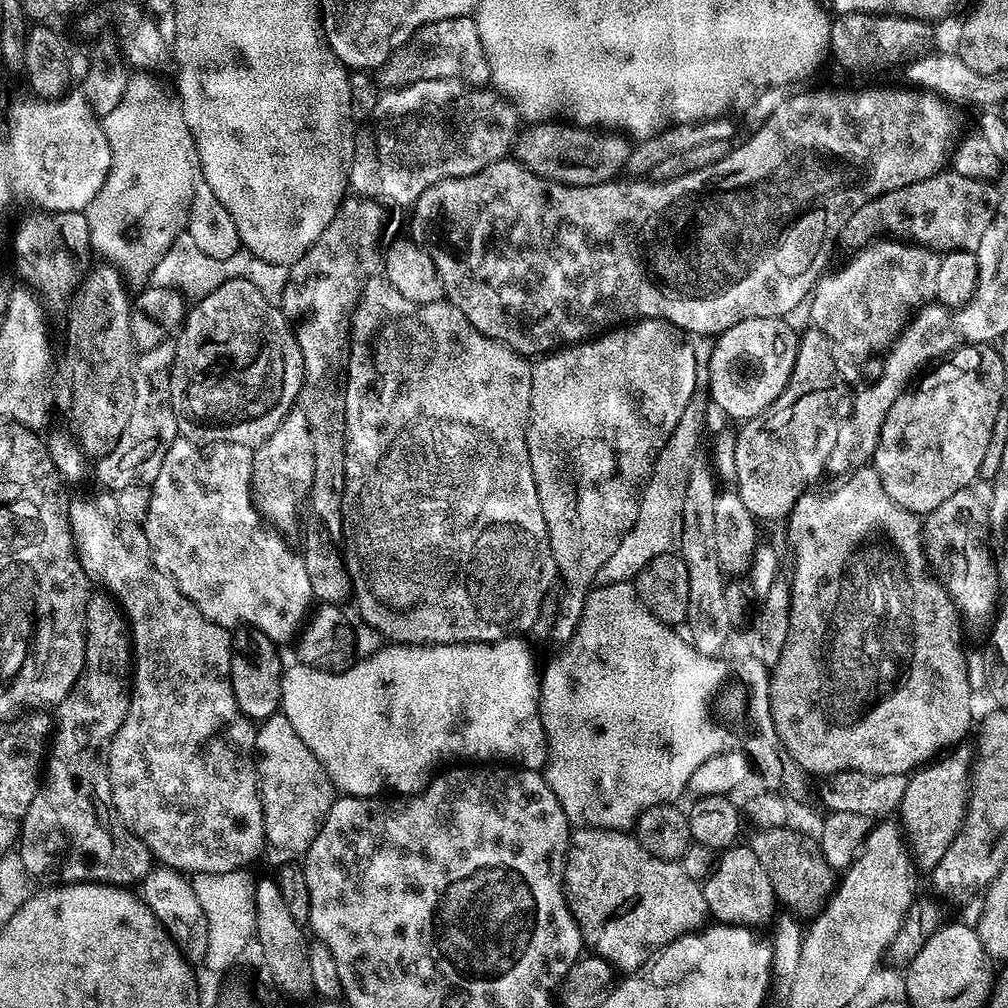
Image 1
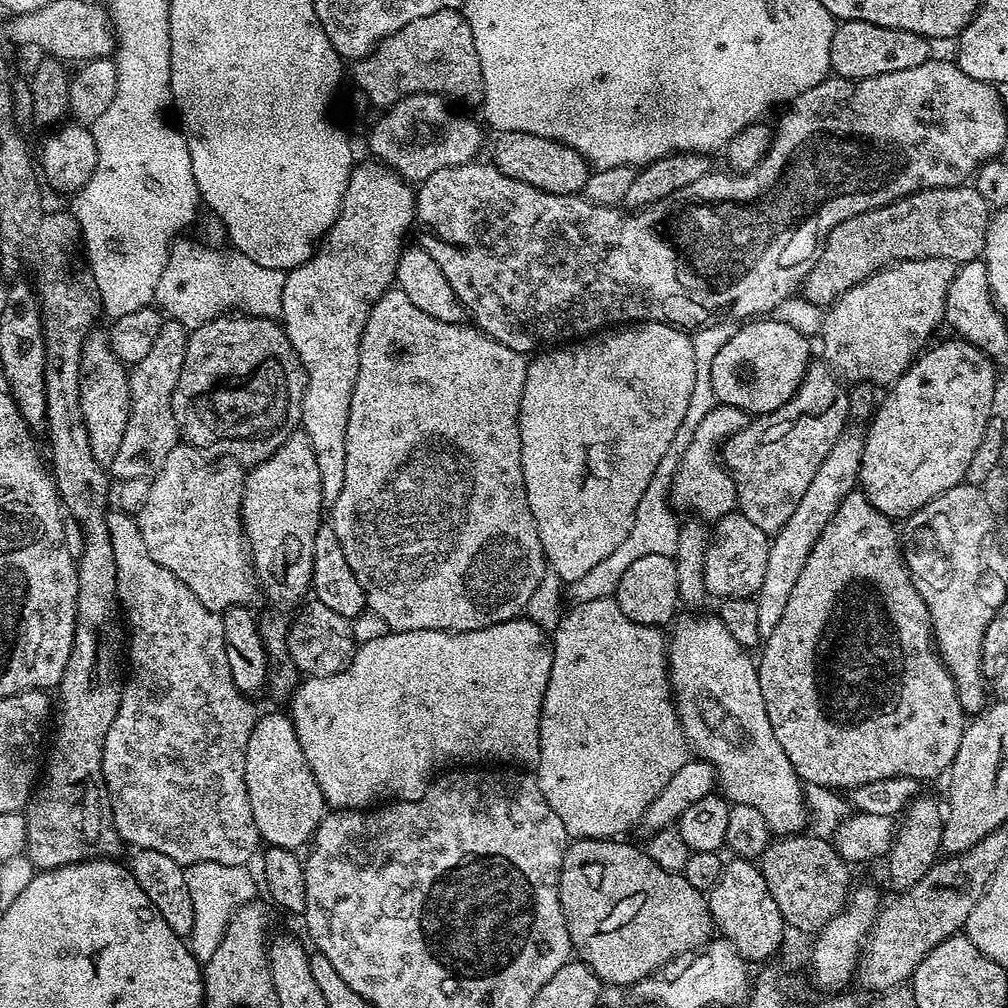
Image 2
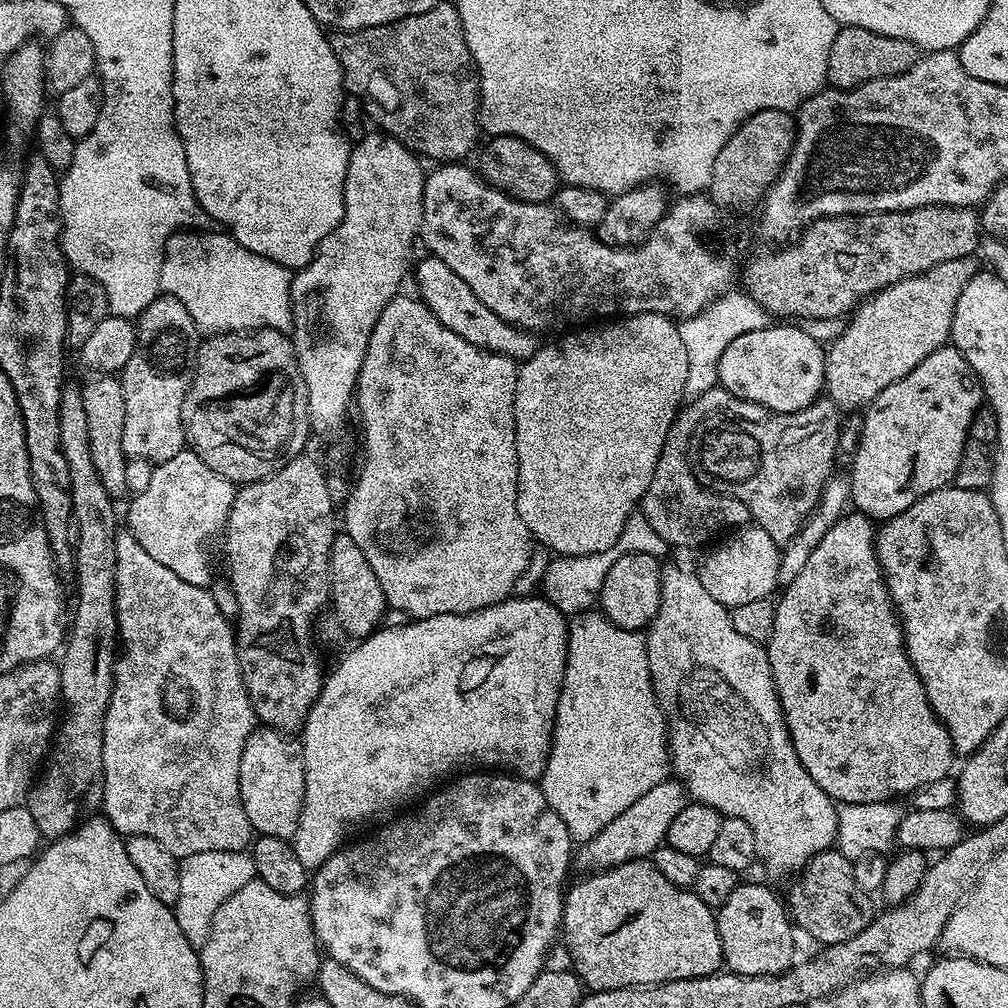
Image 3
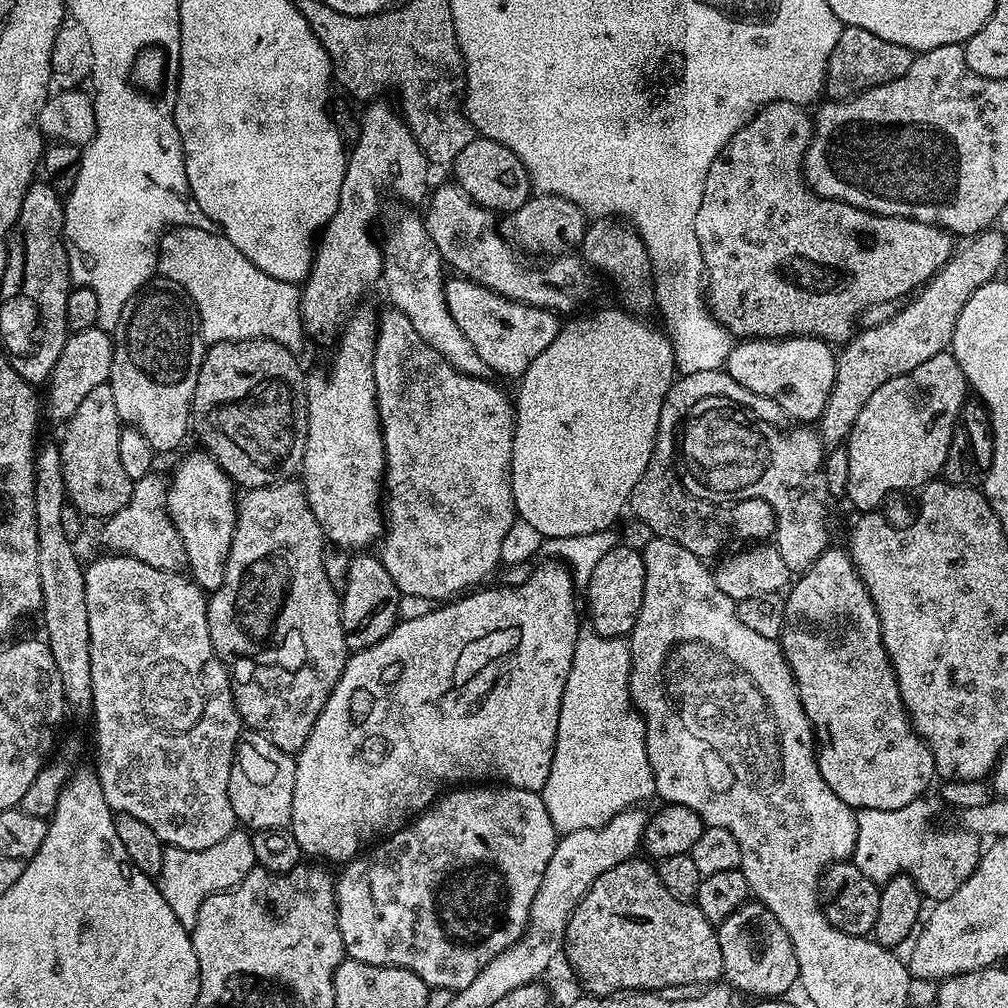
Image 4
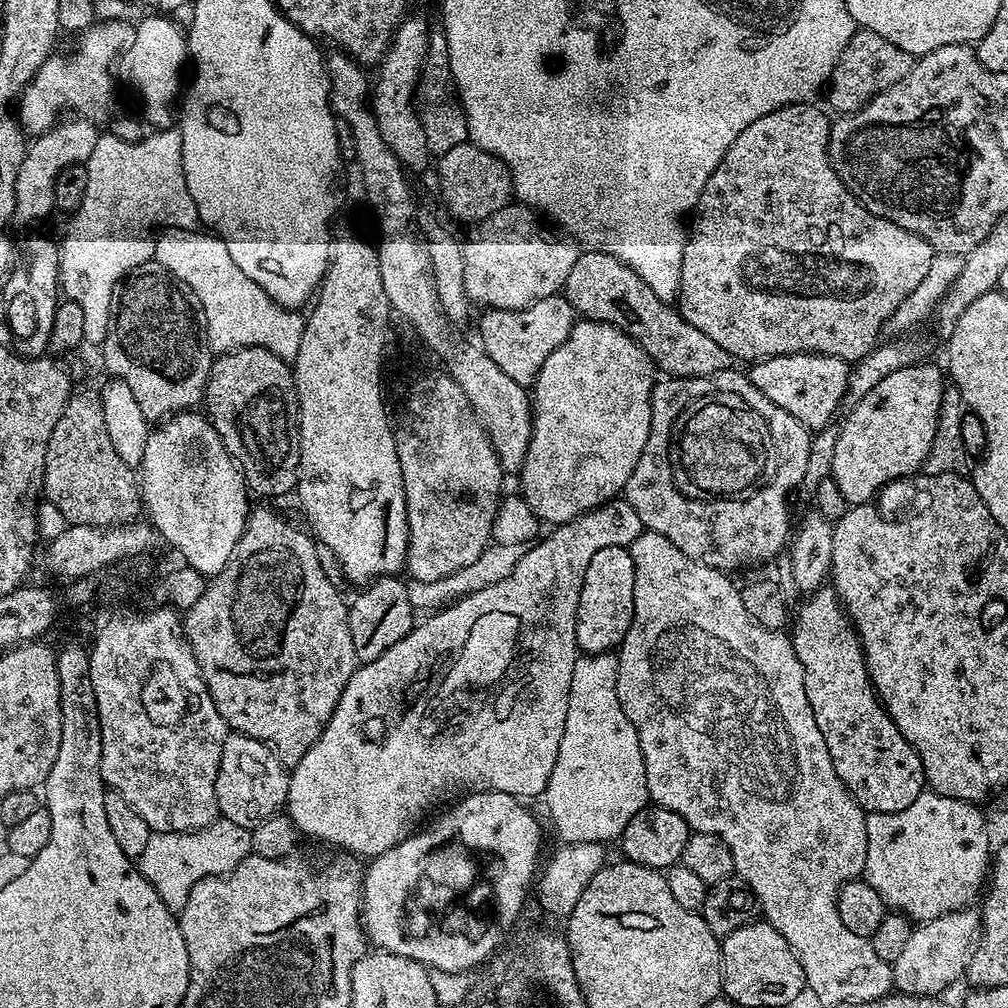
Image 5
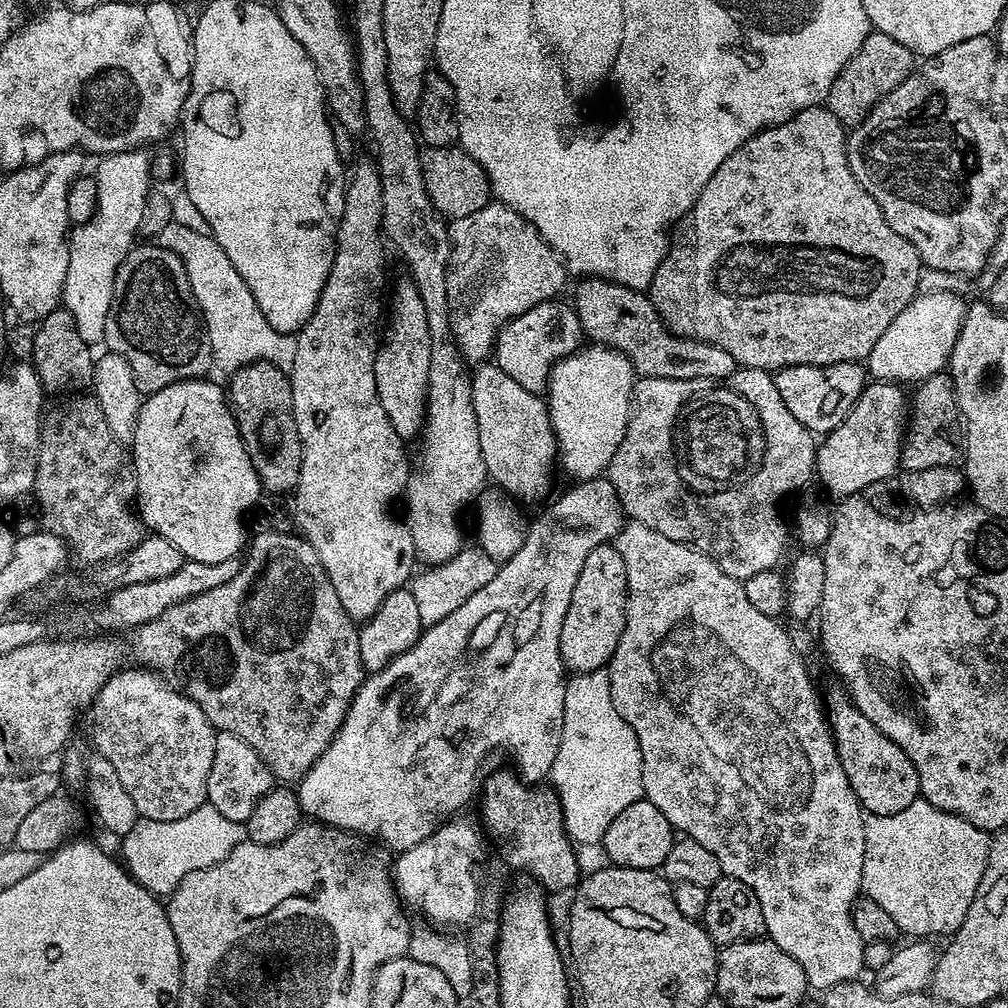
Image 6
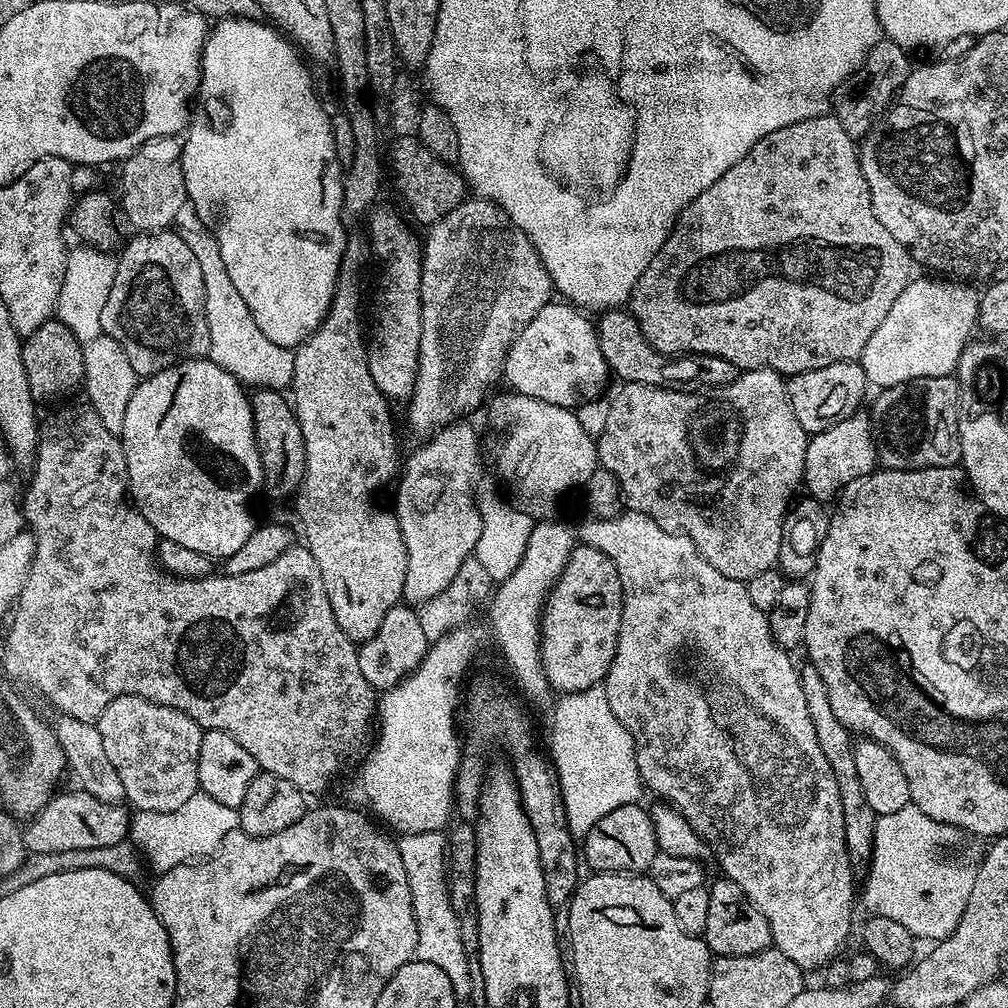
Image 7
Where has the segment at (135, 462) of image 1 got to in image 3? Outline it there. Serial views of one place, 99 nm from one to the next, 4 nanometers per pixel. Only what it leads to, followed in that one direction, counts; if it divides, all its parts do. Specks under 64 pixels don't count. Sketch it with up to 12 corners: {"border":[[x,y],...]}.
{"border":[[182,302],[135,321],[118,379],[125,457],[185,451],[182,402],[202,343]]}

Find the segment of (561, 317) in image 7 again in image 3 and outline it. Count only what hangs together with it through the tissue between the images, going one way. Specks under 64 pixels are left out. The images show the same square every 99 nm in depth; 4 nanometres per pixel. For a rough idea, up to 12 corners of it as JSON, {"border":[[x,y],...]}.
{"border":[[424,254],[419,299],[446,330],[523,362],[537,337],[486,310],[470,286]]}

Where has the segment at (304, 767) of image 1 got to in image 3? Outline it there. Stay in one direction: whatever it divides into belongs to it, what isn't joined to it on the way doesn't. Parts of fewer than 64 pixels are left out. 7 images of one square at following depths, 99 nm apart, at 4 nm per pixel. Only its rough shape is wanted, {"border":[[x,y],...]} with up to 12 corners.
{"border":[[253,728],[238,774],[253,833],[291,841],[306,790],[299,739]]}

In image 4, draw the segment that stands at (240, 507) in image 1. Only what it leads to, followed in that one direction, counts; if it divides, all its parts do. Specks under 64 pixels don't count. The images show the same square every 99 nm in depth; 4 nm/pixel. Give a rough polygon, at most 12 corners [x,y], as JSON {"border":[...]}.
{"border":[[168,480],[135,481],[103,521],[105,549],[180,572],[186,550]]}

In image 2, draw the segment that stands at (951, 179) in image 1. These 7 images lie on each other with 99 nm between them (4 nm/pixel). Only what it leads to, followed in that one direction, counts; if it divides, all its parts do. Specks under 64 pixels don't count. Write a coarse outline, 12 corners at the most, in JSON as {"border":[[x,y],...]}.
{"border":[[974,186],[931,188],[846,218],[802,281],[838,297],[900,260],[983,257]]}

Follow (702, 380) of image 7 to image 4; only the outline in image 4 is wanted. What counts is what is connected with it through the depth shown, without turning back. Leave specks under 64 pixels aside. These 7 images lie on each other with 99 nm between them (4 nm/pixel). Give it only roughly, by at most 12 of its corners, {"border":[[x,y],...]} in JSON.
{"border":[[596,218],[578,241],[589,268],[616,283],[633,314],[654,308],[654,269],[642,238]]}

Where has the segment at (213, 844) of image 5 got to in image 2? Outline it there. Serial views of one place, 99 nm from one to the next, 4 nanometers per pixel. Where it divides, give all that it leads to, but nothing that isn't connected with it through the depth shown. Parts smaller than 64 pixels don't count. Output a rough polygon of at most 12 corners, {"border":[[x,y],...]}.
{"border":[[248,866],[185,867],[194,930],[207,962],[232,915],[257,899]]}

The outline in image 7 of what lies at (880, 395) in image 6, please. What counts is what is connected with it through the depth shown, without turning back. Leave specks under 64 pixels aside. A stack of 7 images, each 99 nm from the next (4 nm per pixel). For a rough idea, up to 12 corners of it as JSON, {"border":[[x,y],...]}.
{"border":[[869,417],[815,433],[803,487],[832,502],[876,467]]}

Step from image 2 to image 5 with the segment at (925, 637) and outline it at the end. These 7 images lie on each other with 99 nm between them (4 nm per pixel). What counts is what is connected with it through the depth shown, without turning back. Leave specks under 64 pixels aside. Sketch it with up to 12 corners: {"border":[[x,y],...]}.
{"border":[[835,588],[795,609],[794,654],[838,778],[906,810],[924,767],[876,695]]}

